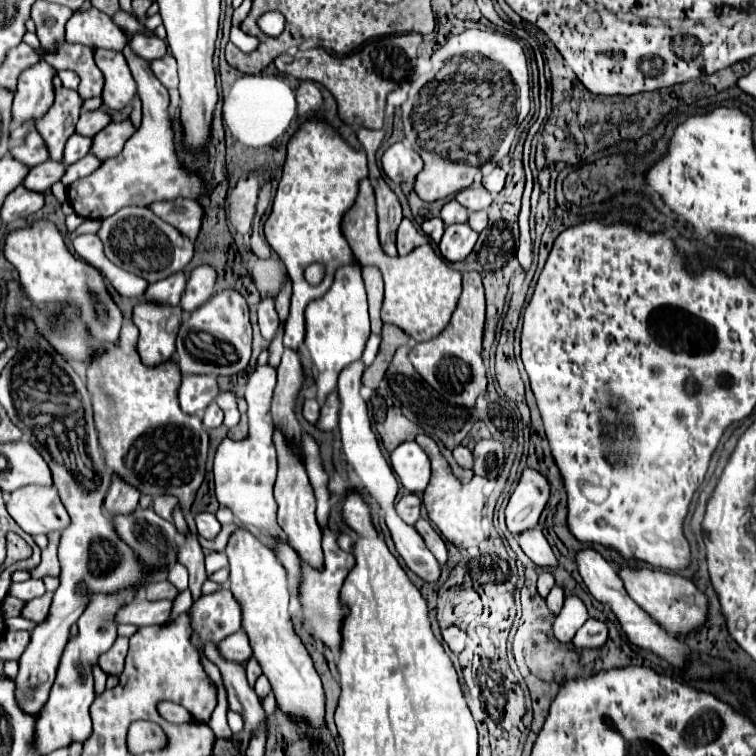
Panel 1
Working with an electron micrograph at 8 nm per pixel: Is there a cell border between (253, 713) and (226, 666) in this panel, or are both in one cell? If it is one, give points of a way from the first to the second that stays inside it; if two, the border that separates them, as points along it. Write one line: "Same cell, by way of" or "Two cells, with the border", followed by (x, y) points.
Same cell, by way of (242, 697)

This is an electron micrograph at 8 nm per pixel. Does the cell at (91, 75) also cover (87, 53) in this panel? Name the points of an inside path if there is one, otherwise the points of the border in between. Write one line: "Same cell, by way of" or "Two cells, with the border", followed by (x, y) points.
Same cell, by way of (88, 66)

